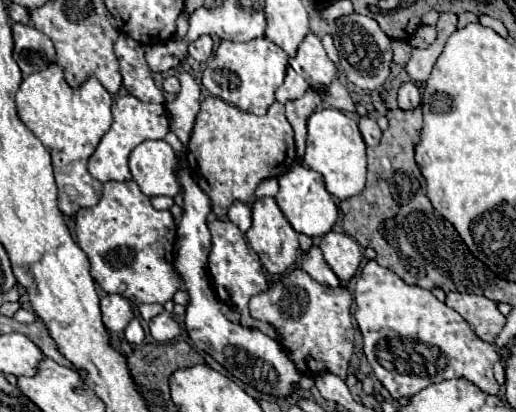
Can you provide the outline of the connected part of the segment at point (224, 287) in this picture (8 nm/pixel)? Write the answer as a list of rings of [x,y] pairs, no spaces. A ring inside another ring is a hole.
[[[212,221],[208,223],[210,227],[210,233],[212,233],[212,251],[210,251],[210,259],[208,259],[208,269],[210,269],[210,275],[214,279],[214,289],[216,289],[216,295],[226,303],[226,305],[232,305],[240,311],[242,319],[240,319],[240,325],[242,327],[250,327],[250,329],[258,329],[262,331],[264,335],[276,339],[276,331],[268,325],[268,323],[262,323],[258,319],[252,319],[250,311],[248,311],[248,301],[252,295],[258,295],[262,291],[268,289],[268,283],[266,283],[266,277],[264,277],[264,269],[262,269],[262,263],[258,257],[254,257],[244,241],[244,235],[242,231],[230,223],[230,221]]]

